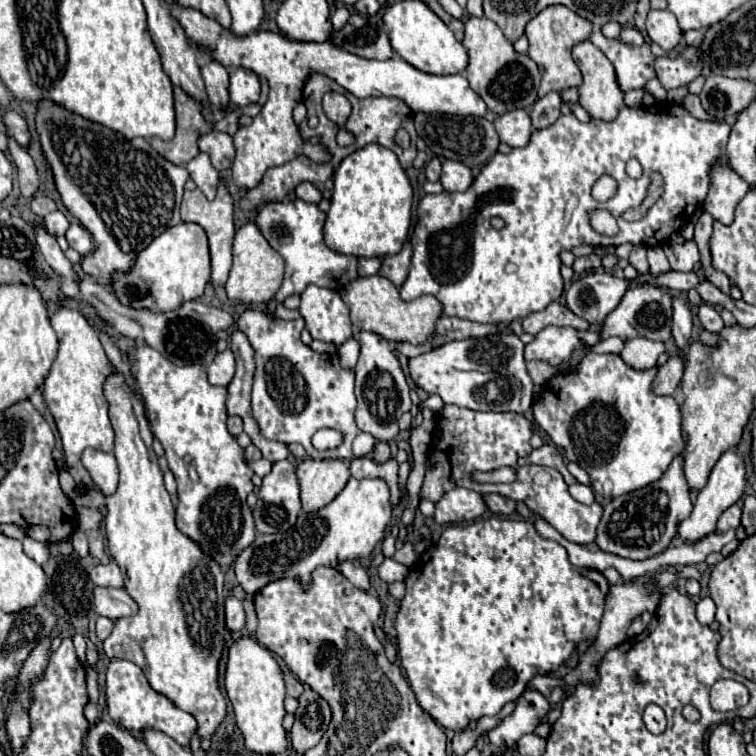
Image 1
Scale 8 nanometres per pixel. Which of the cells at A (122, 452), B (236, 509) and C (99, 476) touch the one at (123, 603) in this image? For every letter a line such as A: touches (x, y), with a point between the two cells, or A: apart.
A: touches (133, 600)
B: apart
C: apart

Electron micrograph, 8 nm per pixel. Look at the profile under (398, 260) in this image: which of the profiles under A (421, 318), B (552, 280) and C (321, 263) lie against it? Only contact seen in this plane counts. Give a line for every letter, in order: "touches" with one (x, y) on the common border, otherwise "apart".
A: touches (388, 279)
B: touches (409, 263)
C: apart

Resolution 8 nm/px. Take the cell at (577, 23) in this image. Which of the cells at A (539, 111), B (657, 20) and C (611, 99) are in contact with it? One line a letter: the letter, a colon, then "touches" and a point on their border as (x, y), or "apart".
A: touches (549, 91)
B: apart
C: touches (576, 62)

